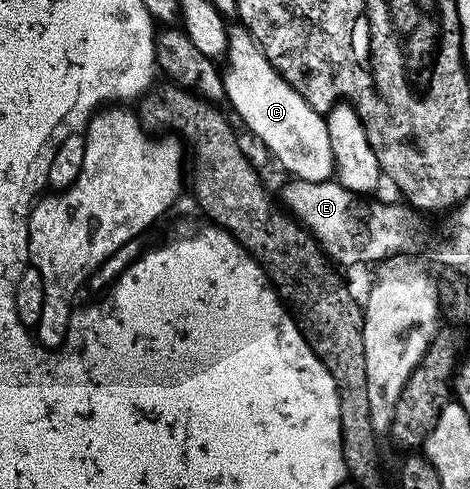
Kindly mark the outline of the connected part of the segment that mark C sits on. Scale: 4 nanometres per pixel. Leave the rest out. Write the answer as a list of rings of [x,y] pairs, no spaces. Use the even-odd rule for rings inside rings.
[[[235,27],[228,28],[228,69],[222,72],[226,104],[236,111],[235,119],[240,119],[270,151],[281,148],[284,152],[278,153],[276,160],[295,179],[310,182],[329,179],[336,171],[336,160],[325,117],[283,80],[248,29]]]

